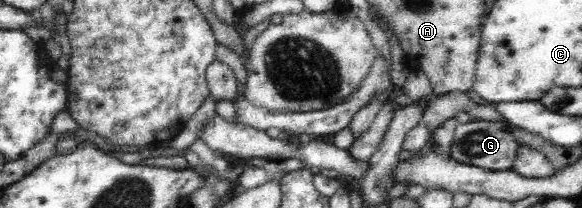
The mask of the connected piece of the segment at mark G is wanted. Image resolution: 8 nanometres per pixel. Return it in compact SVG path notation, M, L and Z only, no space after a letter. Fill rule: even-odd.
M471 119L457 125L453 136L453 144L449 155L463 164L475 165L491 171L512 170L516 157L517 139L509 133L511 124L503 119L498 121Z

